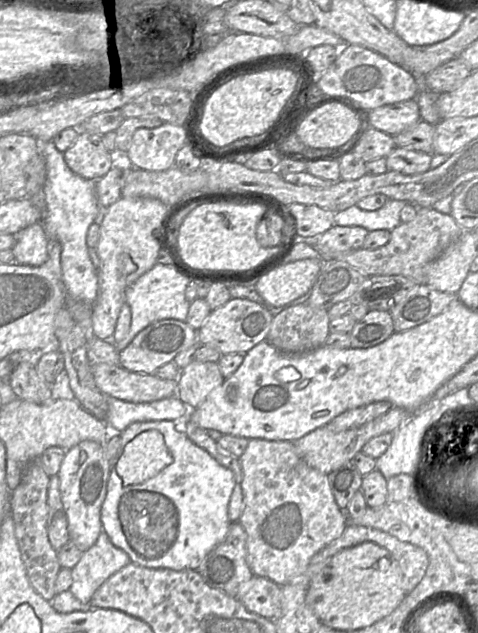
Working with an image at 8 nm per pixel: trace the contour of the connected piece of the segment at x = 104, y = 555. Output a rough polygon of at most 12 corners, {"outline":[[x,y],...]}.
{"outline":[[102,530],[71,569],[70,591],[87,607],[131,563]]}

